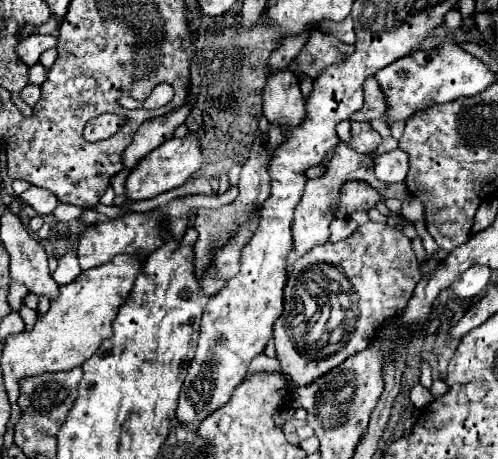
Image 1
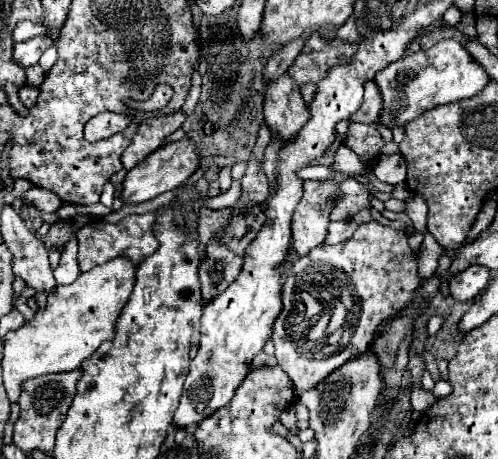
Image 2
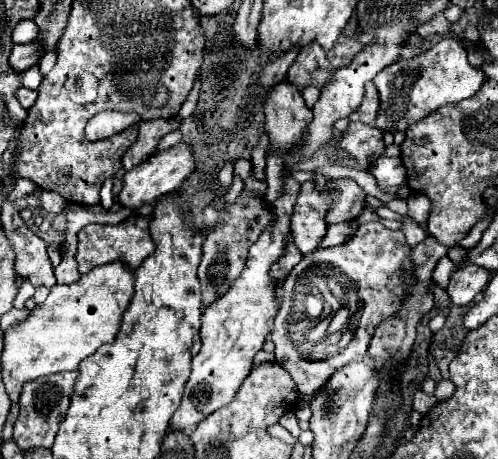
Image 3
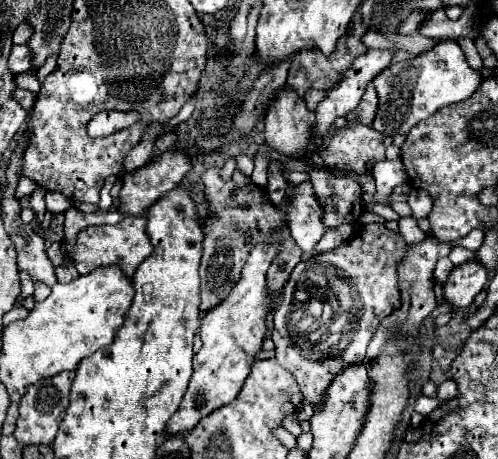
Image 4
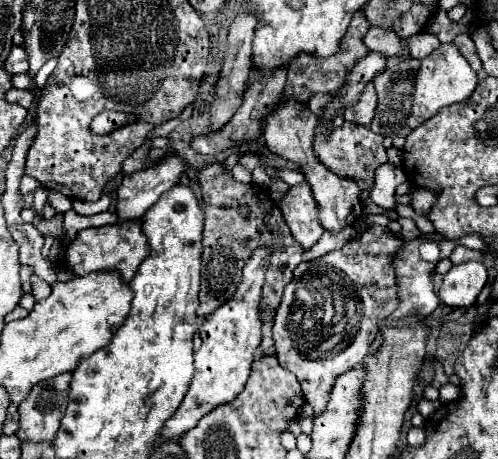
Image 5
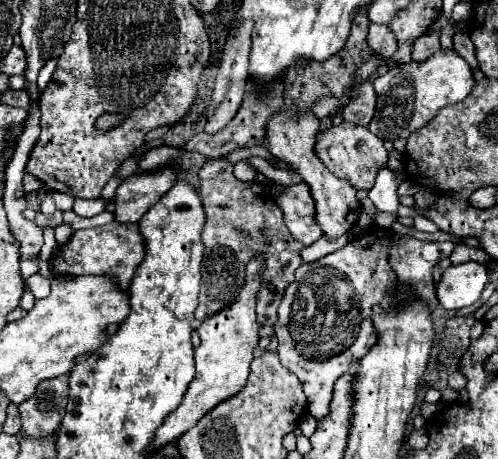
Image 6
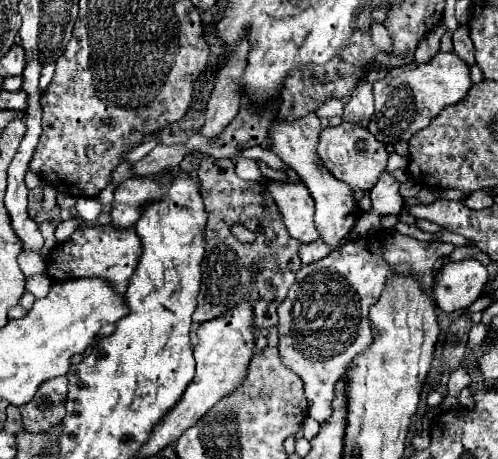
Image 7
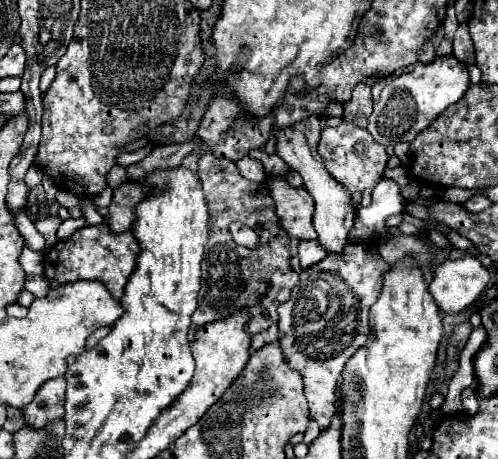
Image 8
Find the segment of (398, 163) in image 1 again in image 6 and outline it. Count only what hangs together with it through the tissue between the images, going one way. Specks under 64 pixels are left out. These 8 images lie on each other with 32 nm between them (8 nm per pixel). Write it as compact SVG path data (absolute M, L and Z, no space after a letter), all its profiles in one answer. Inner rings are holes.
M382 168L376 176L374 188L368 192L368 198L374 202L378 212L398 212L400 198L398 198L398 186L402 184L402 176L398 172L392 172L388 168Z

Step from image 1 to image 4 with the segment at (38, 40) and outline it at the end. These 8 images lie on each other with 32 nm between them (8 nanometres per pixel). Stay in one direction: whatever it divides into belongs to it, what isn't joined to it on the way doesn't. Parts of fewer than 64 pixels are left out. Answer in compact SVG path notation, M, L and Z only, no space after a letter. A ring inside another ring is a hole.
M14 46L8 58L8 68L12 74L22 74L30 70L30 48L28 46Z

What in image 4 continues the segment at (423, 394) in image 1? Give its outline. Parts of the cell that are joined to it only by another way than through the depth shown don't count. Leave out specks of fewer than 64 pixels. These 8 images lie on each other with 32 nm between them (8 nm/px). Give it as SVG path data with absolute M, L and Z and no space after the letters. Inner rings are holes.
M420 396L416 398L416 412L420 412L422 416L428 416L432 410L436 410L440 406L440 402L436 398L426 398L426 396Z

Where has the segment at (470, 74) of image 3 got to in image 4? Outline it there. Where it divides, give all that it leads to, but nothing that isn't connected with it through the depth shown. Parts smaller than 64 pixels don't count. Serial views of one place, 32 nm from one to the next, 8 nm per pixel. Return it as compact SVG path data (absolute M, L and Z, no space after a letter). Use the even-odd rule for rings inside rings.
M446 40L422 56L388 66L372 82L376 86L380 100L372 128L384 136L396 136L396 134L406 136L410 128L430 118L436 110L470 98L480 86L480 72L468 66L464 52L454 40Z

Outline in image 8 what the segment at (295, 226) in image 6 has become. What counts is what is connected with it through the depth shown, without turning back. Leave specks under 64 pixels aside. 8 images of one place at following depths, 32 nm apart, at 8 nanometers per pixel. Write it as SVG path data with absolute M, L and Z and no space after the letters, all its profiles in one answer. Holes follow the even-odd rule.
M268 178L266 188L276 202L276 214L280 228L286 228L288 236L298 240L316 240L312 226L314 200L304 188L290 186L284 178Z

